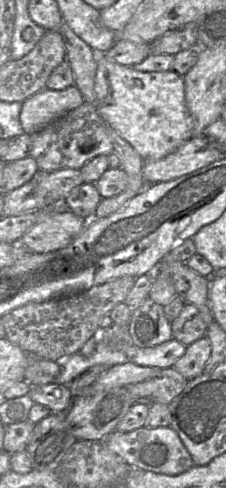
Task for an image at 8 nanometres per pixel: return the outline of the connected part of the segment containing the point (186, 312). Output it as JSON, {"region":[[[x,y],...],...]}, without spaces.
{"region":[[[186,304],[171,322],[172,337],[186,347],[206,336],[207,326],[197,307]]]}

